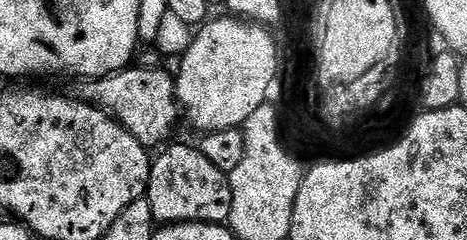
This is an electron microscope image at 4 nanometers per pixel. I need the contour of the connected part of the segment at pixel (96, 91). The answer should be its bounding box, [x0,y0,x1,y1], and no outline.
[77,64,181,147]

